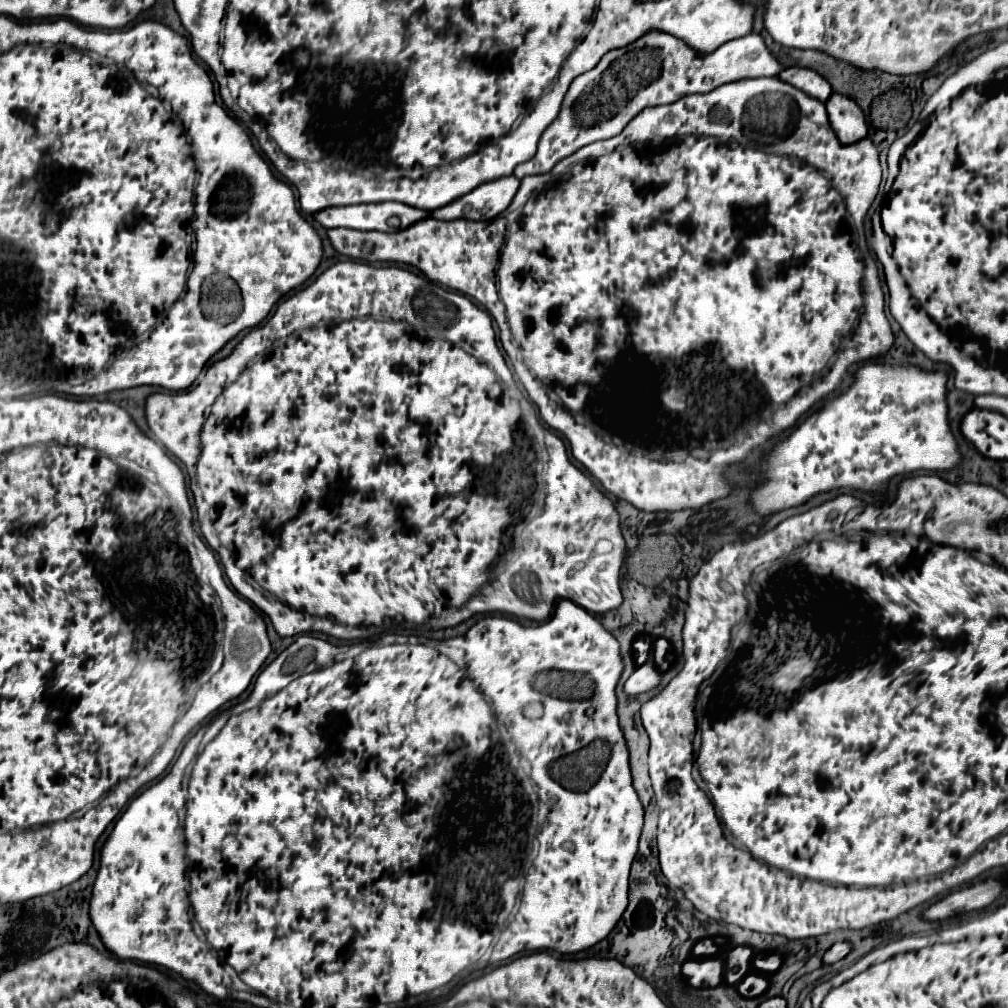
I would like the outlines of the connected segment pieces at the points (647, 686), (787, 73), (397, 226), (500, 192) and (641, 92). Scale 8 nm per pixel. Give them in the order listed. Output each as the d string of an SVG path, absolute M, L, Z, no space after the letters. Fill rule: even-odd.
M649 660L647 664L639 666L639 668L629 676L629 680L625 682L625 694L627 694L627 696L645 694L645 692L653 690L655 686L659 686L659 682L661 682L661 674L657 672L657 668L653 666L653 662Z
M795 66L793 68L785 68L779 74L779 78L783 78L783 82L793 84L795 88L803 90L805 94L809 94L809 96L813 96L813 98L817 98L821 102L827 102L829 96L833 94L831 84L821 74L817 74L811 68L795 68Z
M383 202L383 204L357 204L357 206L321 210L313 218L325 228L397 232L407 226L413 226L417 220L423 220L427 216L431 214L415 210L401 202Z
M503 176L477 186L471 194L443 206L433 214L437 220L491 220L499 216L513 200L519 190L519 180L515 176Z
M651 30L651 34L643 34L643 38L631 42L631 46L607 52L593 70L571 82L561 104L561 114L543 132L537 154L515 168L515 176L521 180L529 174L549 172L559 160L571 156L579 148L617 136L649 106L671 104L687 94L707 94L721 84L743 78L777 76L781 70L783 64L769 52L763 38L755 32L729 40L711 54L699 54L679 38L663 34L661 30Z

